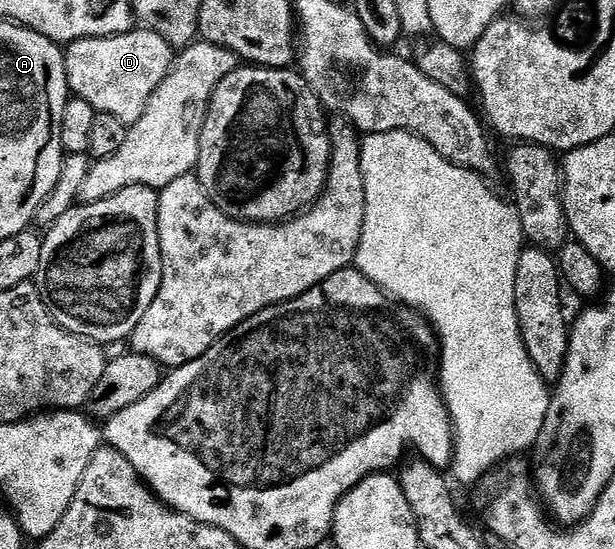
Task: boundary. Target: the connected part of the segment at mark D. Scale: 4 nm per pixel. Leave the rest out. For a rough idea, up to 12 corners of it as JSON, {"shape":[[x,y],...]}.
{"shape":[[143,28],[64,50],[69,91],[127,127],[172,71]]}

